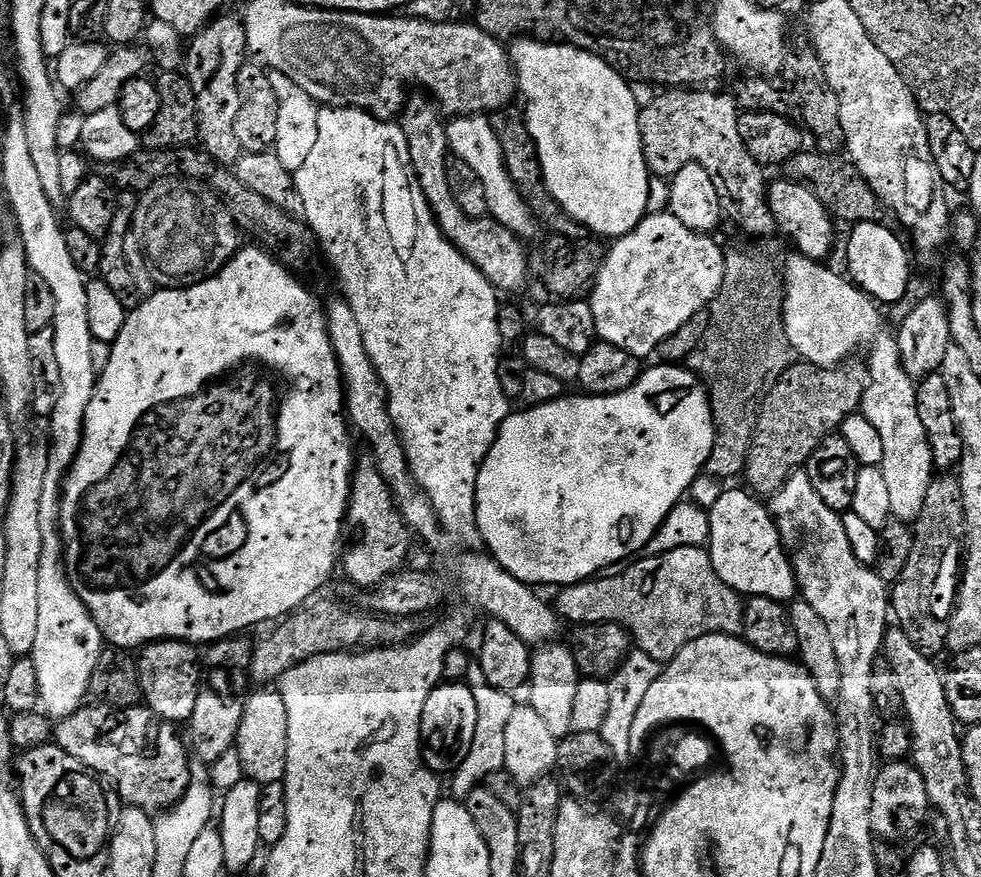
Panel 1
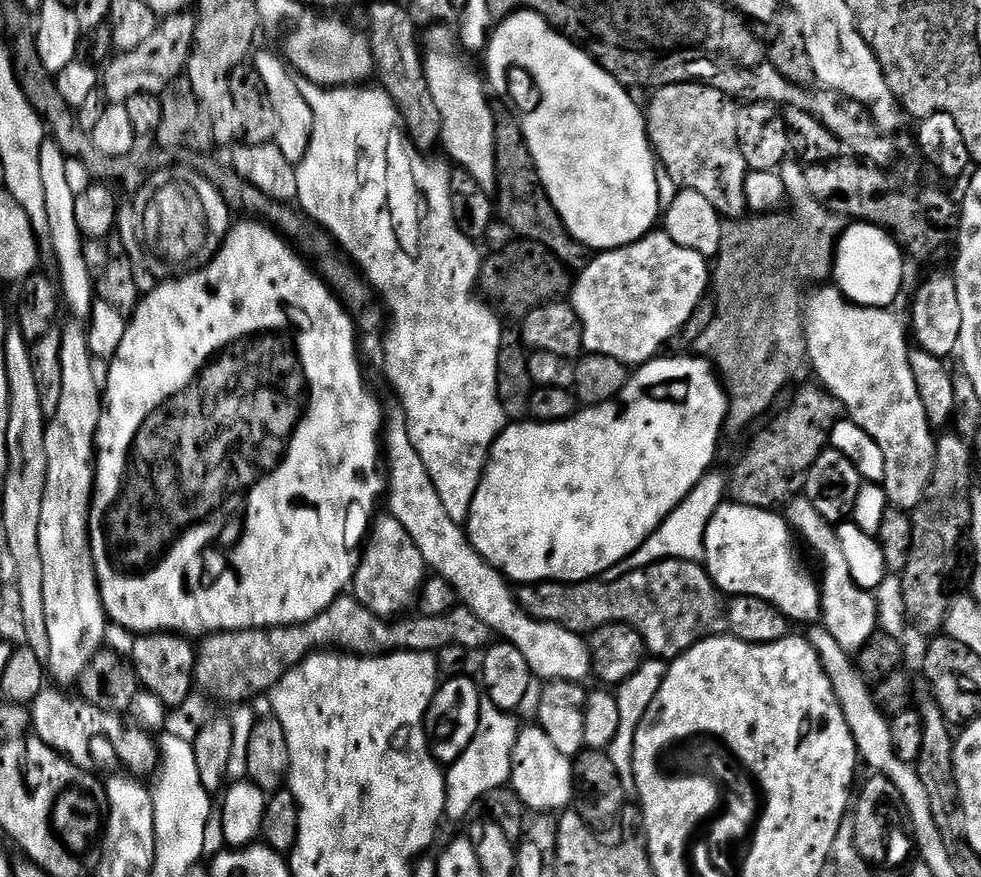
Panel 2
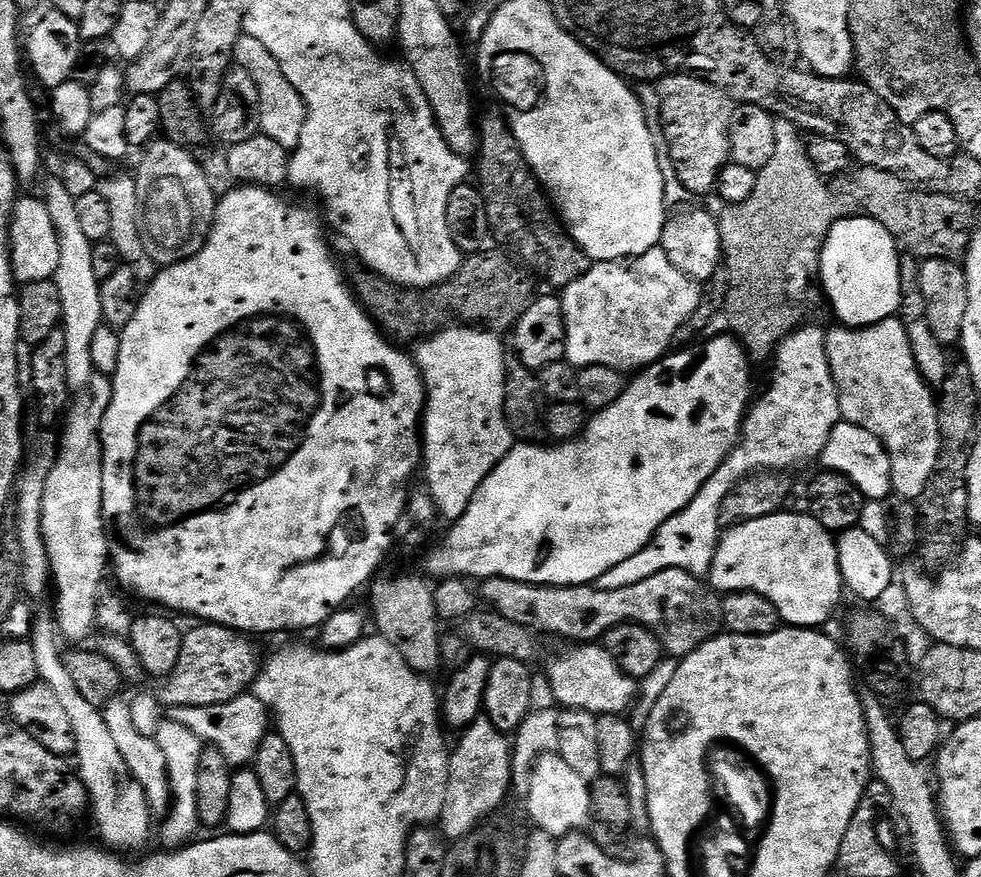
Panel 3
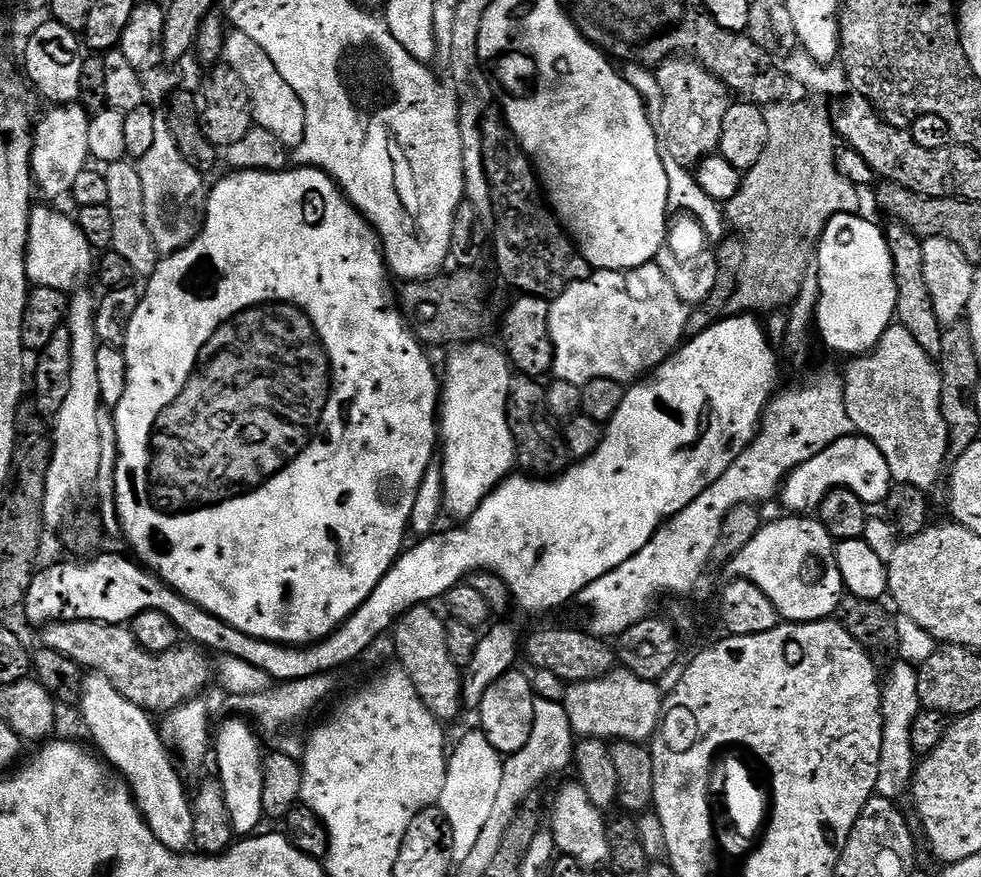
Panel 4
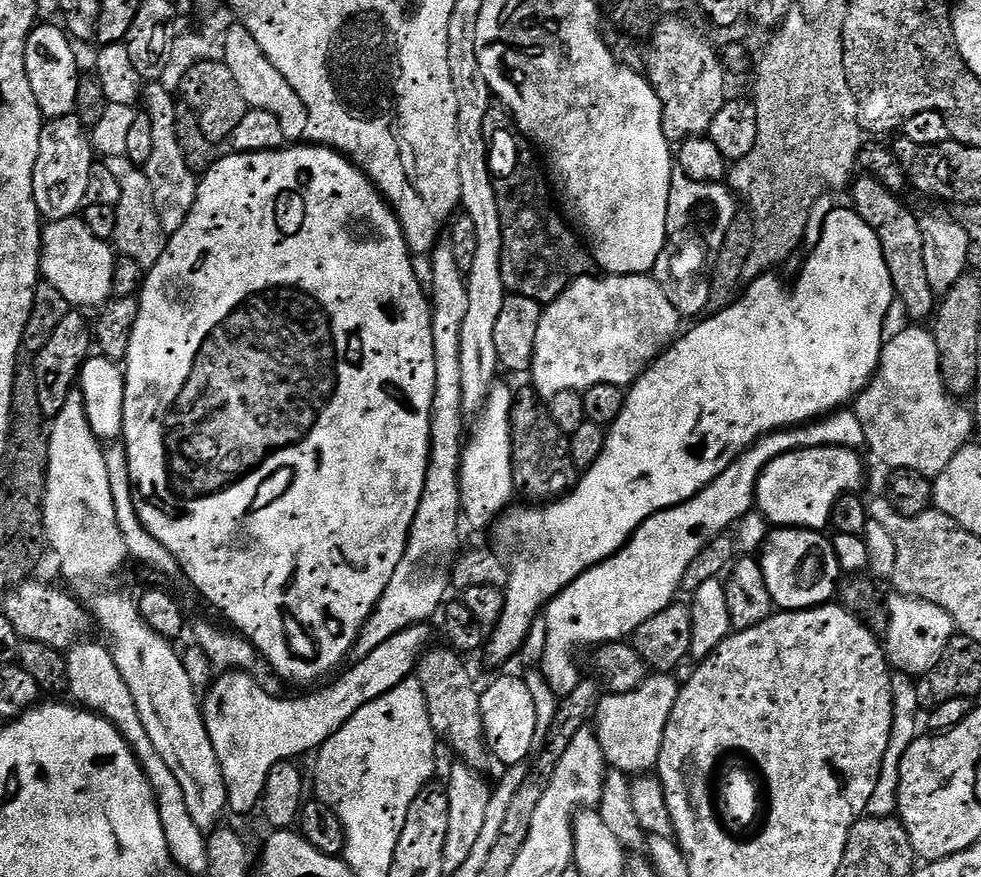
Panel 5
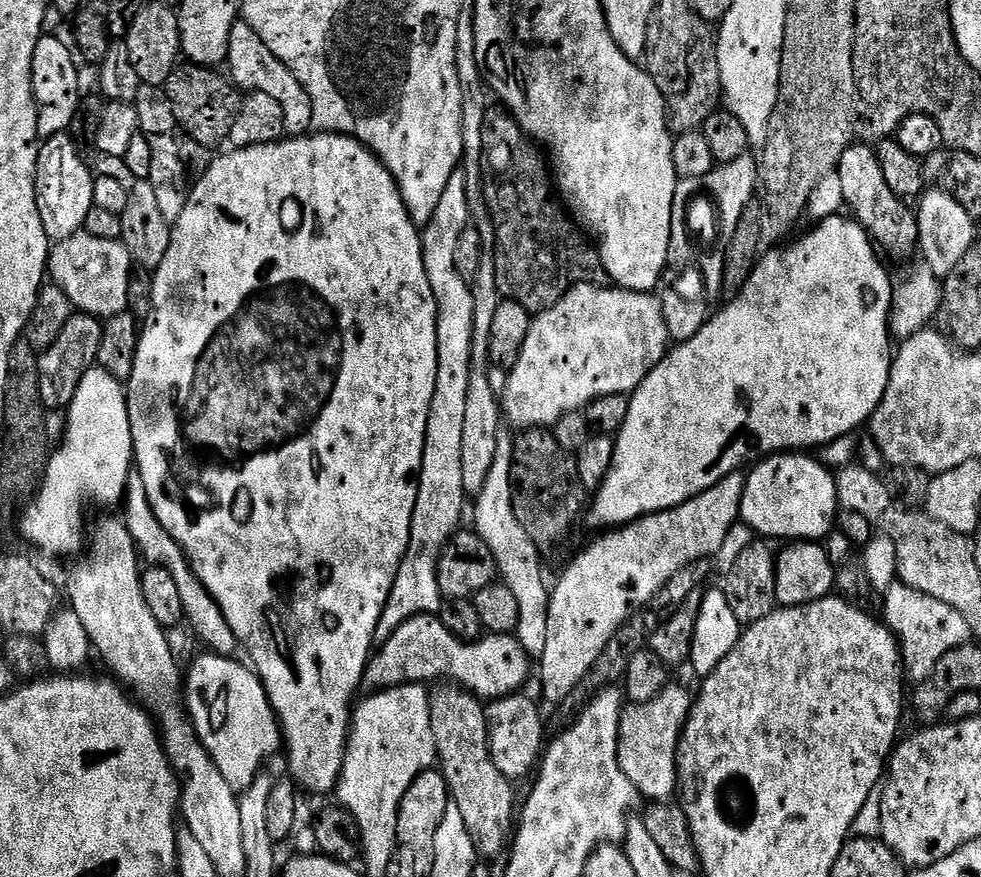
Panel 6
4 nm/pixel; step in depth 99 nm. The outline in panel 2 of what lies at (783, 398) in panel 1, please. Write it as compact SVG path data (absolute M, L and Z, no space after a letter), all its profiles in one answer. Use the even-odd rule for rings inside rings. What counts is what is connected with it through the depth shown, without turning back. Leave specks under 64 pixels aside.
M815 387L802 389L789 402L784 416L773 422L769 432L754 437L744 457L733 466L732 477L729 475L726 480L726 492L735 503L780 510L803 493L814 458L829 447L832 427L842 416L840 401L823 387Z

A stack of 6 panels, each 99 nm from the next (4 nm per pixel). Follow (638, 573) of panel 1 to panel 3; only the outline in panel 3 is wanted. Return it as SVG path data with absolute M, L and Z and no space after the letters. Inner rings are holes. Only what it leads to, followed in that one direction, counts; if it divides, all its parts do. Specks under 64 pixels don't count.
M667 568L634 586L622 590L602 590L590 584L523 584L495 576L478 588L489 609L510 622L518 622L530 631L561 636L568 642L596 642L619 624L641 624L658 638L665 653L672 658L688 656L698 646L721 635L724 628L721 597L701 577L681 568Z

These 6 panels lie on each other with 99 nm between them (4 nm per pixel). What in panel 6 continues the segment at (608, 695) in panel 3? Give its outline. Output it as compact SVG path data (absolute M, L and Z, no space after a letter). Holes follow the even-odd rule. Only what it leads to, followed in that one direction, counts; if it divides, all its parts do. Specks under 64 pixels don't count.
M676 682L669 683L663 692L645 704L632 704L625 707L620 716L620 737L618 738L618 762L622 766L622 774L630 778L641 797L648 802L668 802L677 795L676 787L676 751L680 745L680 734L684 730L684 723L692 712L693 693L687 692Z

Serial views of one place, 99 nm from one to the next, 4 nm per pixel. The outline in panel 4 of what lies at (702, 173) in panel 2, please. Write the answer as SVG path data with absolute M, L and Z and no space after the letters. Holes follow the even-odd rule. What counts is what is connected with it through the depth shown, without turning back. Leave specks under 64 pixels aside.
M669 58L659 65L655 72L656 84L660 87L661 100L658 128L662 133L663 143L666 145L667 159L673 165L689 170L695 169L696 165L704 157L713 155L720 147L722 118L726 118L726 110L730 103L730 93L714 73L692 58Z

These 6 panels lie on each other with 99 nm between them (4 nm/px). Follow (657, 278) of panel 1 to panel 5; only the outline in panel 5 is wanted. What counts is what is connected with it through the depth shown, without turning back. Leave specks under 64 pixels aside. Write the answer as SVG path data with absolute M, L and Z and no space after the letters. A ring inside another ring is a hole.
M589 274L583 276L580 280L574 281L562 295L544 308L542 322L538 326L538 342L534 342L534 358L530 369L530 377L532 376L533 384L531 384L531 387L537 396L550 398L556 392L579 392L582 394L590 386L598 386L599 384L618 384L621 386L635 384L637 378L664 353L664 349L677 339L678 333L681 331L680 323L682 323L682 317L680 312L671 304L665 285L659 279L653 278L651 280L652 278L648 274L643 276L605 275L603 278L596 274Z

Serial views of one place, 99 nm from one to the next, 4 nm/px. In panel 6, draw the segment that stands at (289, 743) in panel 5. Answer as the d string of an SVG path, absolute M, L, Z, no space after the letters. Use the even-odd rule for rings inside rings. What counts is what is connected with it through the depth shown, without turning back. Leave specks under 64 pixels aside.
M439 615L415 616L394 634L385 644L373 651L364 671L363 687L368 690L397 688L399 684L422 684L432 682L455 682L467 692L473 692L481 701L501 700L503 696L515 696L528 681L528 656L515 635L485 635L479 640L459 640L446 626L442 626ZM203 654L186 668L186 679L182 684L182 692L186 697L186 711L200 735L200 741L212 755L212 761L222 770L222 778L230 782L230 786L239 794L245 792L254 782L254 778L265 767L264 759L272 756L282 748L282 733L276 711L268 700L268 692L264 683L247 663L239 664L239 659L215 654Z

